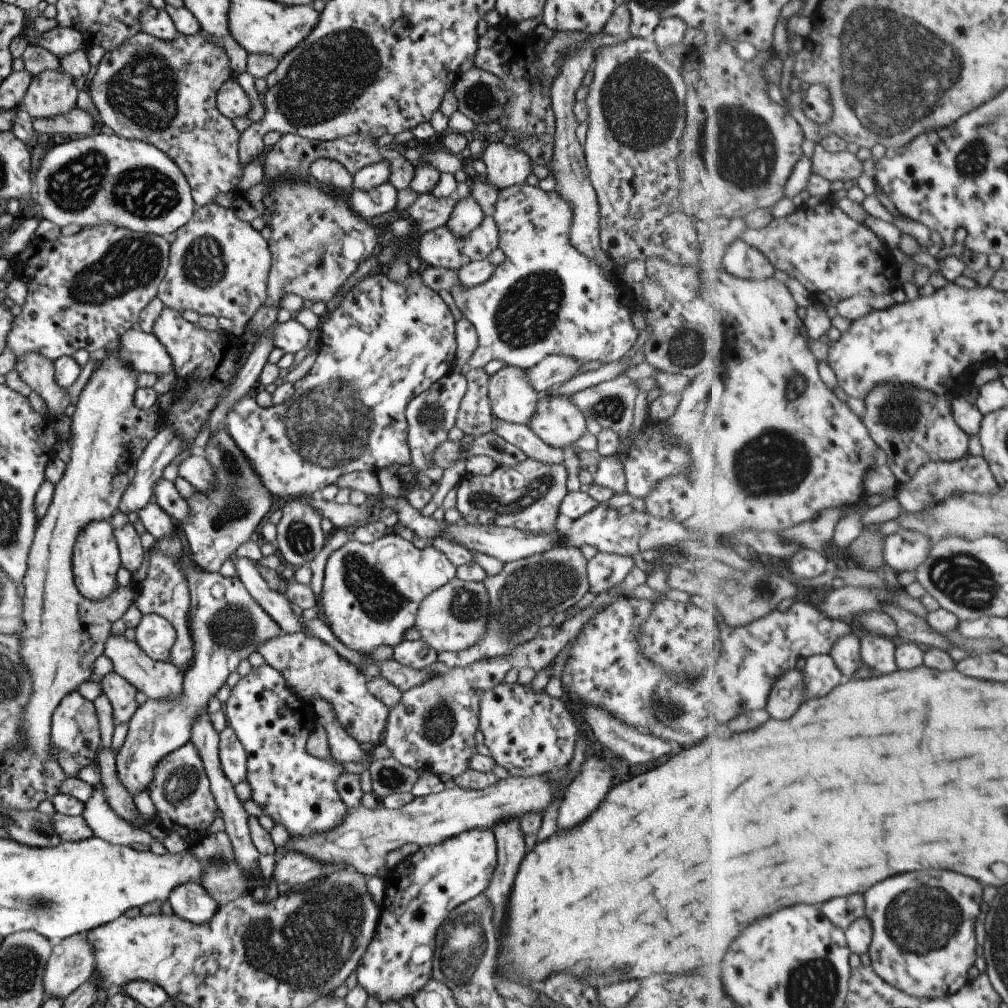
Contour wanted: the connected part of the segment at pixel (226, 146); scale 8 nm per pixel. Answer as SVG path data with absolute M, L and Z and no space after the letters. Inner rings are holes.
M140 31L118 50L105 53L91 73L87 90L102 123L116 135L146 141L172 158L188 180L196 207L203 207L213 203L218 194L236 192L243 174L238 156L241 134L216 104L218 90L233 76L226 52L200 34L178 34L173 40L162 40Z

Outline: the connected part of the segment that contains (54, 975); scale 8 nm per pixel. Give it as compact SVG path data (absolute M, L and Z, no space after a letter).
M86 932L72 935L64 940L59 941L52 949L52 956L48 964L44 967L44 992L46 999L56 996L56 998L66 998L76 988L82 986L94 974L94 964L96 954L86 938Z

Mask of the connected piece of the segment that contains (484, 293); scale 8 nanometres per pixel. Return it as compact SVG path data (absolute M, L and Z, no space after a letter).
M524 183L518 186L511 186L510 188L500 189L498 191L498 200L496 203L495 212L491 215L500 230L499 247L505 254L504 262L495 267L490 280L480 284L480 286L460 288L460 286L454 286L450 290L456 308L460 310L462 316L466 320L470 320L470 324L476 328L478 332L478 348L476 352L470 356L468 364L471 368L483 369L485 364L488 364L491 360L501 360L508 366L516 366L526 370L536 366L541 360L544 360L550 355L564 355L578 360L578 362L602 362L602 364L613 363L619 361L622 356L626 355L626 352L631 348L635 348L634 343L638 338L638 330L634 328L632 320L632 310L630 306L626 304L624 296L621 296L618 292L618 287L615 283L610 282L606 278L606 272L602 270L602 266L598 262L594 262L592 258L580 254L574 246L570 244L569 230L570 224L572 224L572 206L560 197L560 194L556 190L546 192L540 188L540 186L531 186L528 183Z

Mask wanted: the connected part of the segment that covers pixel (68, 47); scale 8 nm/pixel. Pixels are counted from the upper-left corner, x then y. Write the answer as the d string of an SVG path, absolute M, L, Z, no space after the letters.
M56 24L56 28L50 30L50 32L40 33L36 42L32 45L38 45L49 50L59 59L87 47L82 34L78 30L68 26L60 26L60 24Z

